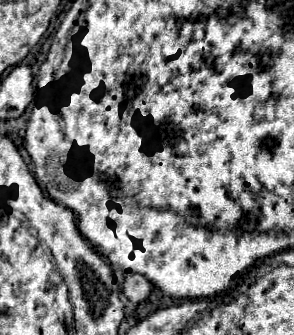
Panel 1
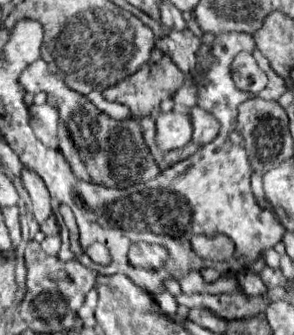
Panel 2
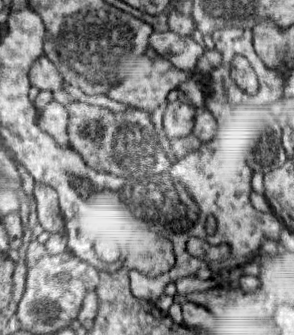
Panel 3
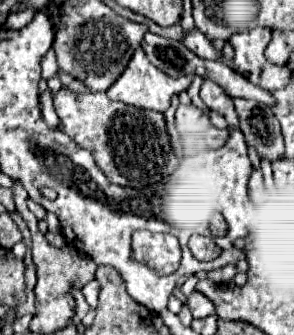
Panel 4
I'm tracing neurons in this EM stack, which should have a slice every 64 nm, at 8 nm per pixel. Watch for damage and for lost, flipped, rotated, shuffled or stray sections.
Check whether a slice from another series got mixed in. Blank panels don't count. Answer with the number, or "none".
1

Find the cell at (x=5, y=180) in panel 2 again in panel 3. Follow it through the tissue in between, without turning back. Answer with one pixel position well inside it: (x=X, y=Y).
(x=7, y=200)

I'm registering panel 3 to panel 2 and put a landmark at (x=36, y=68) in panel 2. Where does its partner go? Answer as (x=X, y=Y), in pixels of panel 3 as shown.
(x=37, y=64)

